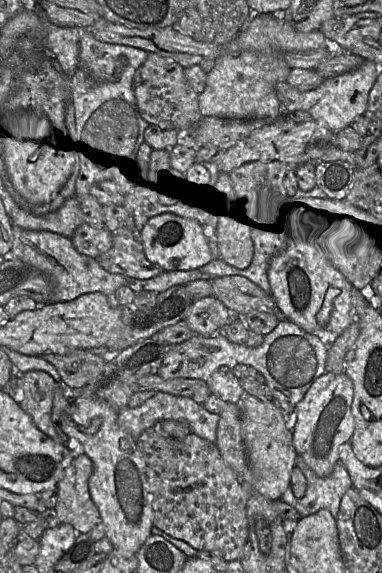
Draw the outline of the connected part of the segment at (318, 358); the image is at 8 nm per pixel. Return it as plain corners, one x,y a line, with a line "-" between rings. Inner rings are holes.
279,320
273,331
264,336
263,343
258,347
248,347
246,344
235,344
230,342
223,333
216,333
212,336
202,336
194,334
190,339
172,346
166,346
162,364
158,370
158,375
163,379
192,378
205,381
212,394
226,402
239,403
244,389
239,379
235,376
233,368
237,364
245,364
257,369
265,378
266,385
270,389
274,401
277,403
283,413
287,415
294,412
296,404
301,401
313,384
313,382
326,372
326,360
328,354
328,345
319,337
307,333
297,324
290,320
-
227,366
229,370
222,374
219,367

